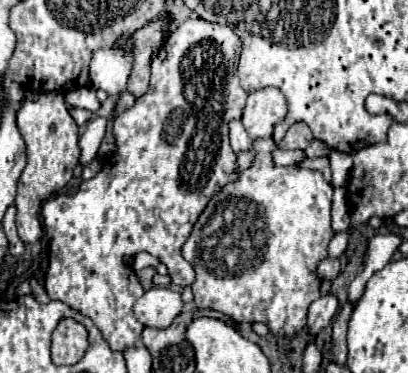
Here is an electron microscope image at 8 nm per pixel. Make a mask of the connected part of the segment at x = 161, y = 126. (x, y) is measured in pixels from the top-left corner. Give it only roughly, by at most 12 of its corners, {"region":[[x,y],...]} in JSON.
{"region":[[182,22],[116,150],[42,206],[46,292],[112,350],[144,330],[124,258],[174,284],[238,178],[248,98],[230,26]]}

